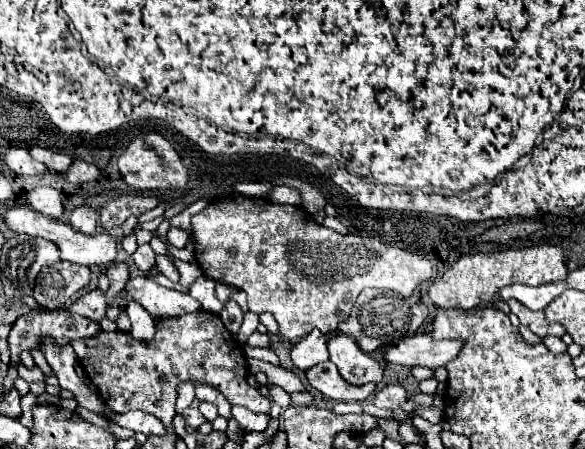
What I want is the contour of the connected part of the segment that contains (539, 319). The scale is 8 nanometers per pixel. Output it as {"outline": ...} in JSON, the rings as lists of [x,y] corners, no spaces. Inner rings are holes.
{"outline":[[[511,298],[507,304],[509,304],[511,312],[517,314],[519,322],[521,322],[523,326],[527,326],[533,334],[537,334],[537,336],[541,336],[541,338],[545,338],[545,336],[549,336],[549,334],[555,334],[555,336],[561,338],[561,336],[565,334],[565,328],[563,328],[561,324],[549,324],[549,322],[545,320],[545,314],[543,314],[543,312],[527,310],[527,308],[523,308],[523,304],[519,304],[519,302],[513,300],[513,298]]]}

